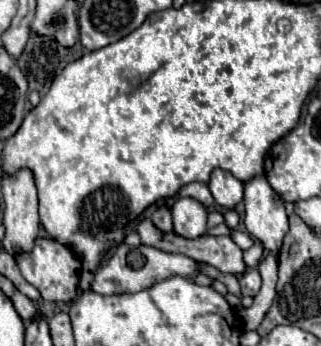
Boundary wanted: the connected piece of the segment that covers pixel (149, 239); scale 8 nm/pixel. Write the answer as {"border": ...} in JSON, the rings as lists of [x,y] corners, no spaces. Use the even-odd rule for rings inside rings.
{"border":[[[151,220],[137,224],[137,232],[147,246],[155,246],[165,252],[185,254],[197,262],[205,262],[221,270],[223,274],[241,276],[247,266],[243,260],[243,250],[231,240],[231,236],[199,236],[199,240],[185,240],[175,232],[161,234]]]}

